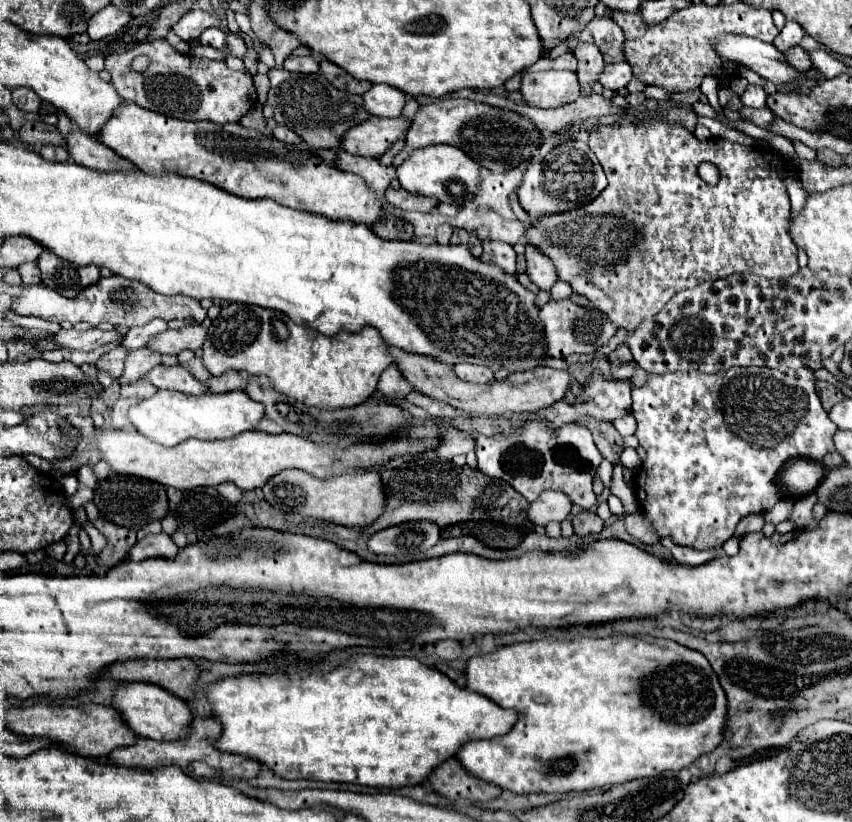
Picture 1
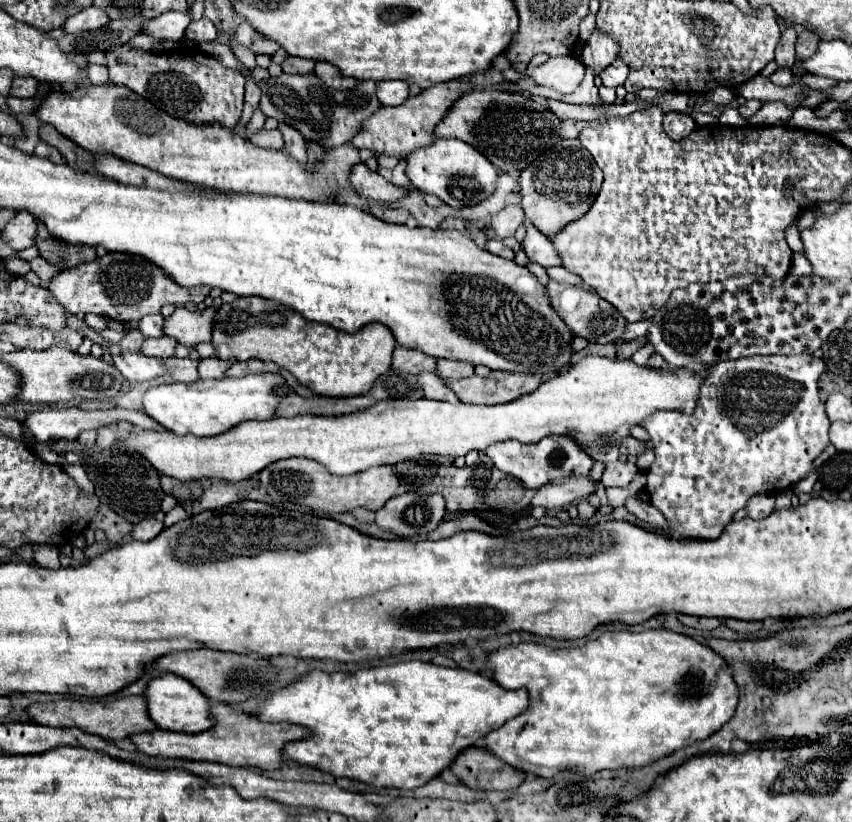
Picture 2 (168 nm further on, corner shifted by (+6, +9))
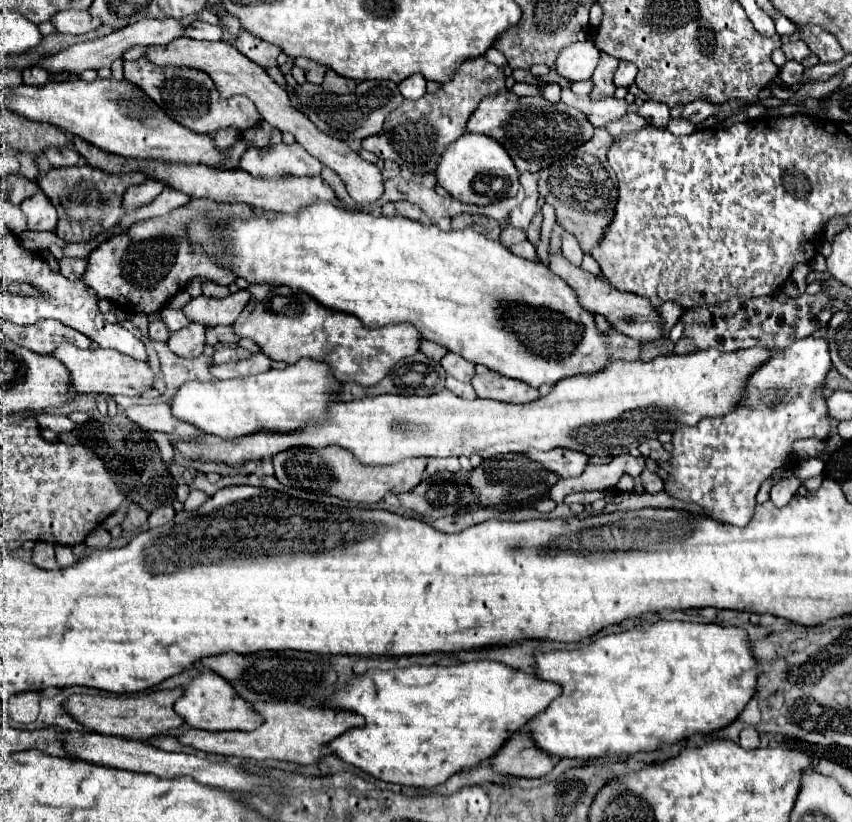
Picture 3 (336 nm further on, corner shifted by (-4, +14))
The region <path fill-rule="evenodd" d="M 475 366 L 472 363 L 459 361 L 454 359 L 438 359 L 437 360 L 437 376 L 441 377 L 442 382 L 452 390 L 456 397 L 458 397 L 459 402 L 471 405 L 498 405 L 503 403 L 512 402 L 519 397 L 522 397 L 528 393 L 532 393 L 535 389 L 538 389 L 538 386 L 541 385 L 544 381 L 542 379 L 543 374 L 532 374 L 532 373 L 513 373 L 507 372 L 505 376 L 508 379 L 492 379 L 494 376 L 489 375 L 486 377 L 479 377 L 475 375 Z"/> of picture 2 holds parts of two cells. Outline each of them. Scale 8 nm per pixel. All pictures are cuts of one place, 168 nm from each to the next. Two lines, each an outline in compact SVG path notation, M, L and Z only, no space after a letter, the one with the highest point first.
M454 359L437 360L437 376L446 379L460 379L470 377L475 373L472 363Z
M507 372L505 376L502 377L508 377L508 379L492 379L494 377L492 375L479 377L478 375L473 374L467 378L441 378L441 380L449 390L452 390L456 394L459 402L471 405L490 406L512 402L519 397L532 393L532 391L538 389L538 386L543 383L544 379L542 379L542 375L543 374Z

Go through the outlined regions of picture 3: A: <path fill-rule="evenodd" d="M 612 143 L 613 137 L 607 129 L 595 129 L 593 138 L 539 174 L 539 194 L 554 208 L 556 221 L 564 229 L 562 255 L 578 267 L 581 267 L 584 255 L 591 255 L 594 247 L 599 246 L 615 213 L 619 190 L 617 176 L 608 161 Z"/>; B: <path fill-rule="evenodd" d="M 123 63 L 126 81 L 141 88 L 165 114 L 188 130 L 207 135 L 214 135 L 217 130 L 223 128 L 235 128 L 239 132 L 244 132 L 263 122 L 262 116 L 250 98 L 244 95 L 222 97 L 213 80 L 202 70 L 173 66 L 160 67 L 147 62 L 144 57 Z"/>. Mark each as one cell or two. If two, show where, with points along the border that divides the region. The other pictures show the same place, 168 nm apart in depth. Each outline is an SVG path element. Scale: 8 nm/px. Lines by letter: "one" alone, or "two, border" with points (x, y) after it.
A: two, border (564, 231), (569, 231), (573, 235), (585, 253)
B: one

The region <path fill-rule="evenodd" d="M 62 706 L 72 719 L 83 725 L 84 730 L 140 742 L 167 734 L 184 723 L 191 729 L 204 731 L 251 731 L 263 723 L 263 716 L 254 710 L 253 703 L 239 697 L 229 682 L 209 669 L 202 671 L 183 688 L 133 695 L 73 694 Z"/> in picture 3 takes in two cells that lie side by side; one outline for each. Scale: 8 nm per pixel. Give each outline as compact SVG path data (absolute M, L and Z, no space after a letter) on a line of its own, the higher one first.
M209 669L202 671L184 687L184 694L176 701L174 711L191 729L204 731L251 731L263 723L263 716L254 710L253 703L239 697L229 682Z
M183 688L160 690L157 692L133 693L133 695L92 695L73 694L62 704L66 713L72 716L84 730L102 735L119 736L127 740L148 742L152 736L167 734L169 730L180 728L183 718L174 711L174 705L184 694Z

